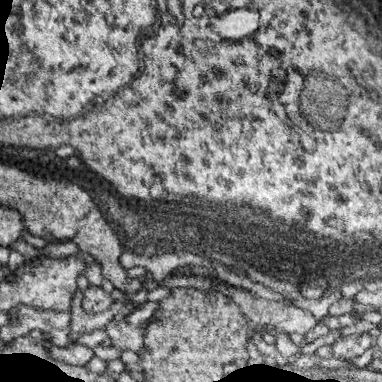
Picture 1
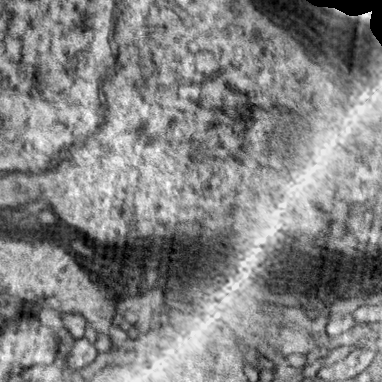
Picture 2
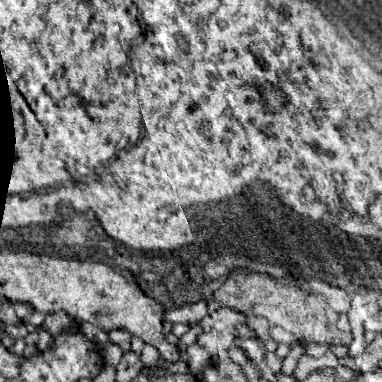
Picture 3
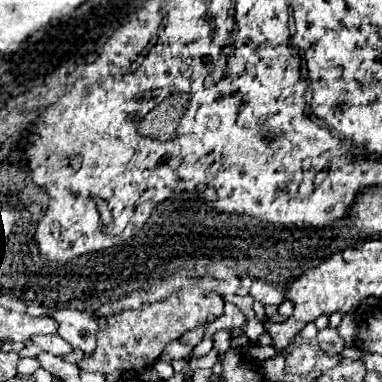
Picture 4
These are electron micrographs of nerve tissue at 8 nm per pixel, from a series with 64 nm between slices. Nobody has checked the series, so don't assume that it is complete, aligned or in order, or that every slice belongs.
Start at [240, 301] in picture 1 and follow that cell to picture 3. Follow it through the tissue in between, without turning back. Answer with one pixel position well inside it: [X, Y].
[306, 314]

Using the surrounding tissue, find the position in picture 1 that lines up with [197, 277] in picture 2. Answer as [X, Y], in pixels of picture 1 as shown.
[217, 233]

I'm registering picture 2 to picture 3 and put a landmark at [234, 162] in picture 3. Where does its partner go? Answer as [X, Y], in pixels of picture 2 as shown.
[203, 185]

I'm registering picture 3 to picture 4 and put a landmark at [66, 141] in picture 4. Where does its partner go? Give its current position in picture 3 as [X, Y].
[370, 113]

